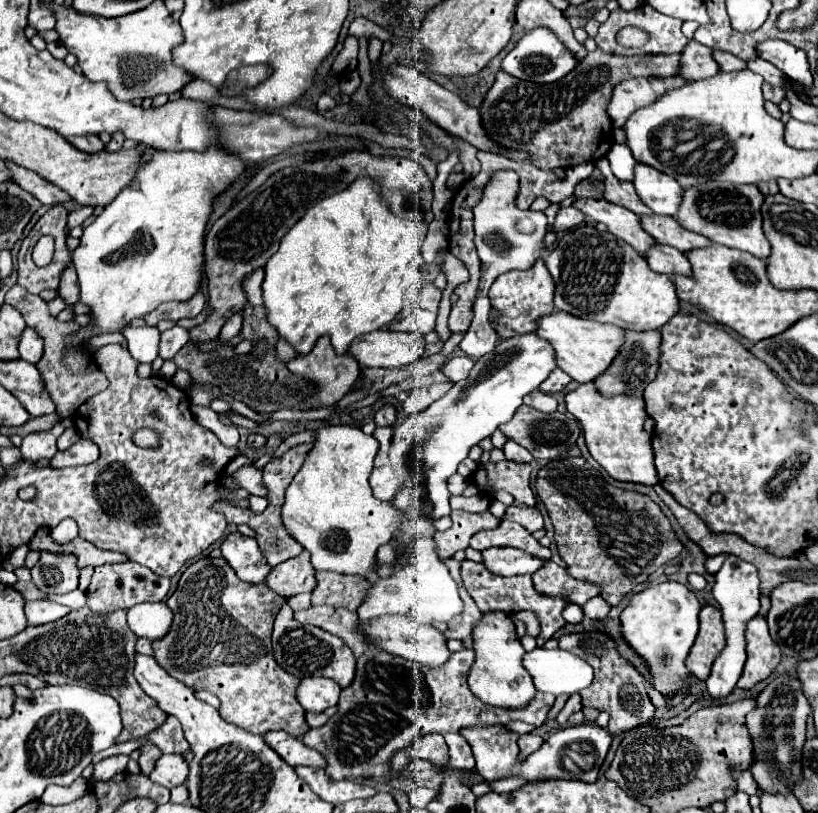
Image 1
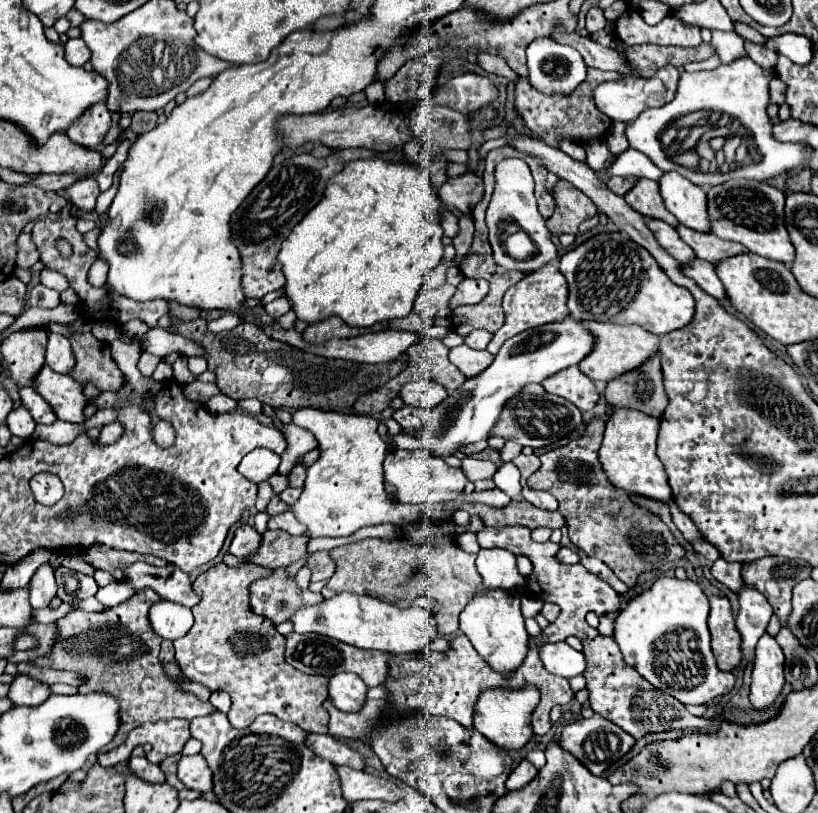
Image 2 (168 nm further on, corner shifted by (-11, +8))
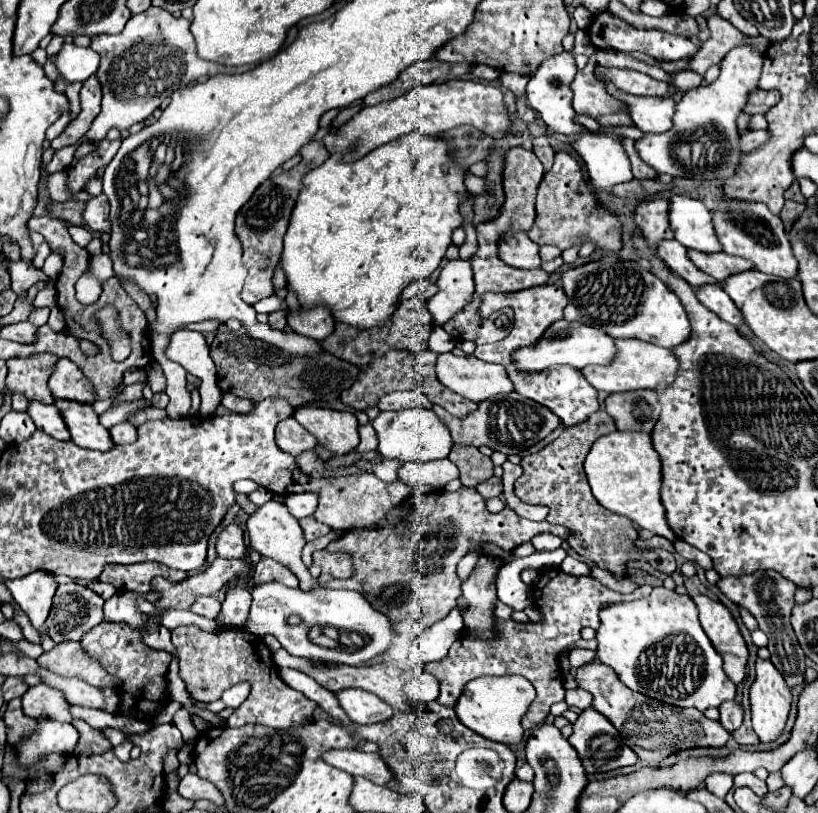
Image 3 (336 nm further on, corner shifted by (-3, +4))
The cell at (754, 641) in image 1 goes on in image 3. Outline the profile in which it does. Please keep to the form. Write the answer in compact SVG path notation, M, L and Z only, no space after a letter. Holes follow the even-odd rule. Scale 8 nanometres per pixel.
M756 659L756 679L750 687L752 727L760 741L772 741L786 725L790 689L770 659Z

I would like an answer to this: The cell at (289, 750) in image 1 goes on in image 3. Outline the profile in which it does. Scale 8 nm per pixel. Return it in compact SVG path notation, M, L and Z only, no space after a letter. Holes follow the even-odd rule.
M328 749L322 755L328 765L342 769L350 775L362 775L372 783L386 785L392 779L390 769L386 769L378 753L364 753L360 749Z

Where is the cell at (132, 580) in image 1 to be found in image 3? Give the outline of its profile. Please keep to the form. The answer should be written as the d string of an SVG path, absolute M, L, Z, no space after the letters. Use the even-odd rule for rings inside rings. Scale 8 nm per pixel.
M202 595L202 597L196 597L196 601L190 605L190 611L214 619L214 617L218 615L218 611L220 611L220 605L222 605L222 603L220 603L216 597L206 597L206 595Z

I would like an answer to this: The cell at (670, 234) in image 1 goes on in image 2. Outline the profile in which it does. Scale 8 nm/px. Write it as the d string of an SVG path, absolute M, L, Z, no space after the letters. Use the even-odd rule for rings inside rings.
M678 225L676 231L680 233L680 239L694 249L698 259L704 259L712 265L718 265L724 257L748 253L748 249L744 249L744 245L732 243L732 241L722 241L712 233L698 233L698 231L686 229L684 225Z

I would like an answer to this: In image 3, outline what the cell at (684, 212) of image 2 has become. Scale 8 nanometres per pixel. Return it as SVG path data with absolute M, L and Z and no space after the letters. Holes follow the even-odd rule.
M672 195L668 201L668 219L674 237L684 247L704 253L722 251L720 243L716 241L710 211L702 201L686 195Z

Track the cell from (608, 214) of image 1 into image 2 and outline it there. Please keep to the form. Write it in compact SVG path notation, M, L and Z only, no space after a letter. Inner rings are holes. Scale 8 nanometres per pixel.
M646 217L646 223L648 223L648 227L652 229L656 241L658 241L672 257L676 257L676 261L680 261L682 265L688 265L688 263L692 263L692 259L696 259L696 253L692 253L692 249L678 237L678 231L676 231L674 227L670 227L670 225L664 223L664 221L648 219L648 217Z

